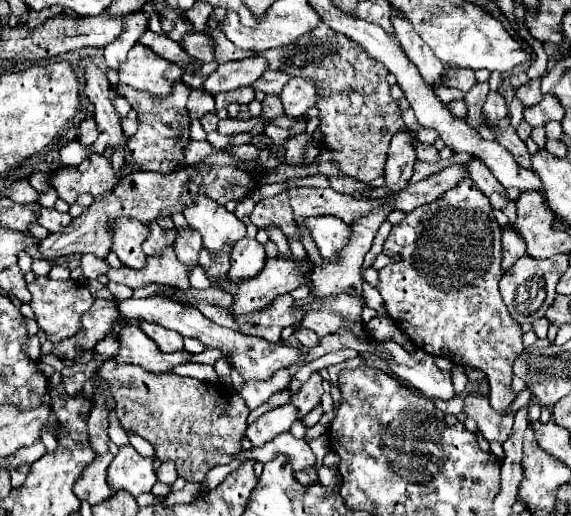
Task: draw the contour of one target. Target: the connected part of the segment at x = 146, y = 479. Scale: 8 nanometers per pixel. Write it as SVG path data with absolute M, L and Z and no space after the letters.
M131 445L119 447L107 469L107 483L113 491L125 489L133 497L149 493L157 475L153 471L153 457L141 457Z

